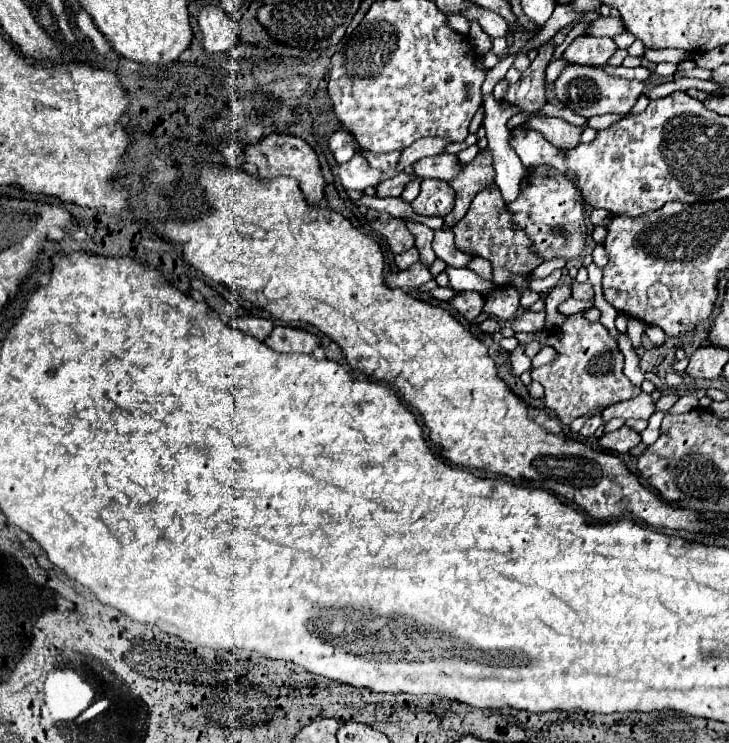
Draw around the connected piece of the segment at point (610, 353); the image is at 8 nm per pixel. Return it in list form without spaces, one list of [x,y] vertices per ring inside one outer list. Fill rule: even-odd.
[[[583,314],[569,316],[547,338],[547,346],[557,350],[557,358],[545,366],[533,368],[531,378],[545,388],[545,408],[563,424],[585,416],[593,408],[607,408],[621,400],[635,398],[641,388],[633,386],[623,374],[623,354],[603,324],[589,322]]]

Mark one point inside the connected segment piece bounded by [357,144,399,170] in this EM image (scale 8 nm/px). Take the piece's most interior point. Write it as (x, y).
(380, 161)

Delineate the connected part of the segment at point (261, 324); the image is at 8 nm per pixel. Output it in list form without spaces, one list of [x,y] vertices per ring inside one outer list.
[[[237,316],[229,324],[243,334],[255,336],[257,340],[265,340],[269,332],[273,330],[273,322],[269,322],[267,318],[259,318],[259,316]]]

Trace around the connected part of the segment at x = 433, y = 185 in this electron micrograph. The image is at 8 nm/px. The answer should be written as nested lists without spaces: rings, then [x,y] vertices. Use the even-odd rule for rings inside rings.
[[[423,180],[419,196],[411,202],[415,214],[447,216],[455,204],[455,192],[445,180]]]

